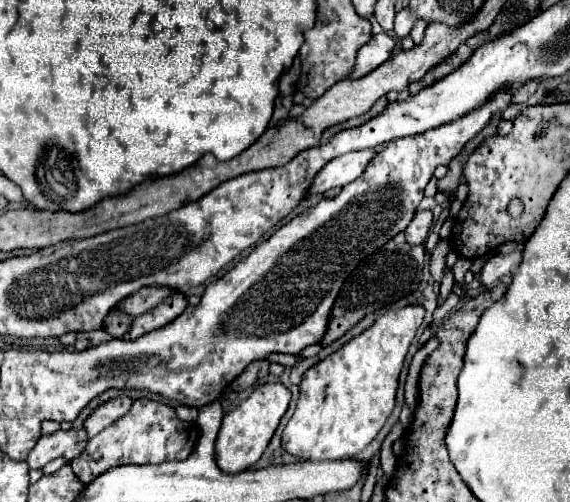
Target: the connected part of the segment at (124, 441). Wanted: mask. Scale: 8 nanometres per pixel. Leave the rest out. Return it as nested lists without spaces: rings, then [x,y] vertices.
[[[150,398],[134,400],[130,412],[118,418],[110,428],[104,428],[98,436],[90,438],[86,444],[86,452],[72,460],[70,466],[74,474],[90,484],[102,472],[122,466],[122,464],[160,464],[166,460],[186,460],[198,442],[198,426],[196,422],[184,422],[176,416],[170,404]]]

